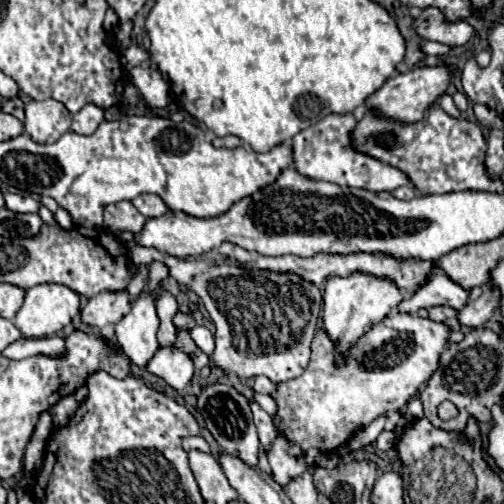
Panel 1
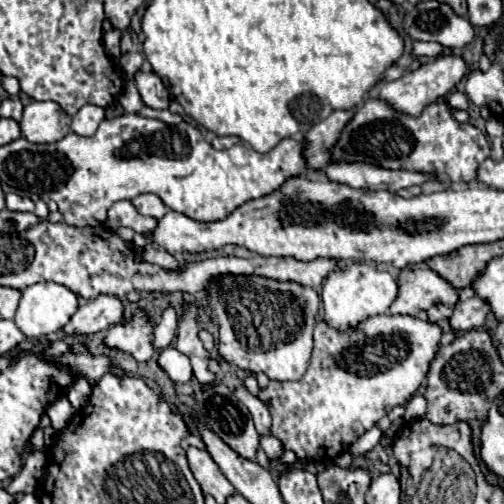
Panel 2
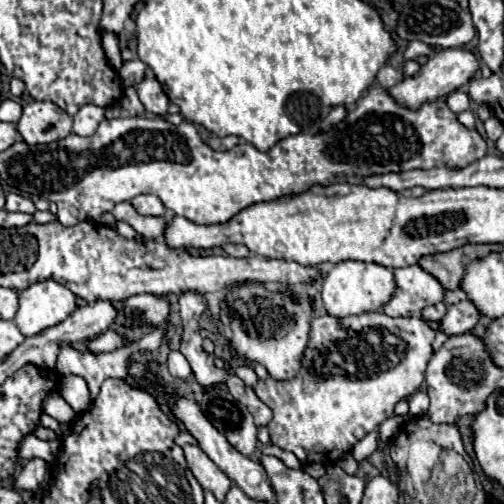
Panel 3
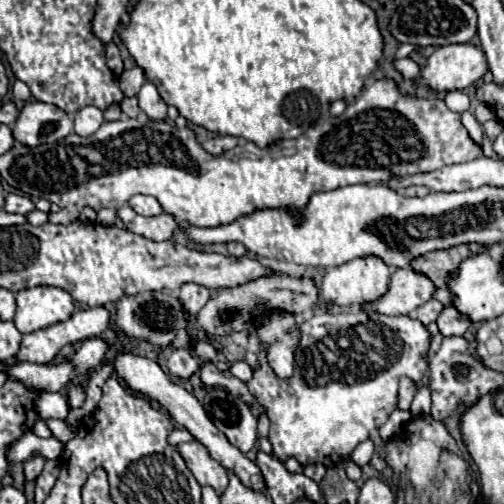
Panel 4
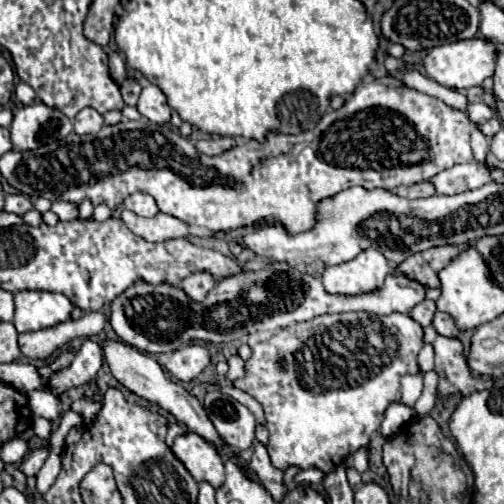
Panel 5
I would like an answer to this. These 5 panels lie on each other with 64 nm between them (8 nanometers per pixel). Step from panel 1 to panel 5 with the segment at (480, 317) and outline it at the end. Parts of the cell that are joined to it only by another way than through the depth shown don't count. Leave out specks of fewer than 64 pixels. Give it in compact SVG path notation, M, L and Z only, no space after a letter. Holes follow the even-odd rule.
M436 312L436 316L434 316L434 328L436 328L436 332L440 334L440 336L458 336L460 334L460 330L456 328L456 322L452 320L452 316L448 316L446 312Z

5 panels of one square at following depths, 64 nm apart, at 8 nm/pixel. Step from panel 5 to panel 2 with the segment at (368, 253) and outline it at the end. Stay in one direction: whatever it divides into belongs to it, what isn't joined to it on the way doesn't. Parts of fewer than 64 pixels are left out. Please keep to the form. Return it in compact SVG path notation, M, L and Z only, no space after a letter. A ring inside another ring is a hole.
M352 262L340 264L334 272L328 274L322 286L322 304L324 304L324 320L328 326L344 332L348 328L356 328L370 316L384 314L390 304L398 298L398 284L386 268L378 268L372 264Z

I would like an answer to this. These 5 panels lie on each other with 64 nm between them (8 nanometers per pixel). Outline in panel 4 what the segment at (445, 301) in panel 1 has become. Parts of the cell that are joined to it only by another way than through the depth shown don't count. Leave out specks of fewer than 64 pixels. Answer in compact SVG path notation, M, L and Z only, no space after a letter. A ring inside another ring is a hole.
M400 268L390 278L390 290L366 308L386 316L414 316L420 304L426 304L434 298L434 292L436 286L432 280L428 280L428 276L412 268Z

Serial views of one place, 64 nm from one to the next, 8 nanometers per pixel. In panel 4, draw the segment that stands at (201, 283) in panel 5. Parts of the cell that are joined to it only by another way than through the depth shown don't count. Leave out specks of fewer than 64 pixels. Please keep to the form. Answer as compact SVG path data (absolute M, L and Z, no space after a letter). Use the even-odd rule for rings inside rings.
M184 284L180 288L178 298L184 304L184 312L188 312L188 320L196 320L196 314L210 298L210 290L198 284Z

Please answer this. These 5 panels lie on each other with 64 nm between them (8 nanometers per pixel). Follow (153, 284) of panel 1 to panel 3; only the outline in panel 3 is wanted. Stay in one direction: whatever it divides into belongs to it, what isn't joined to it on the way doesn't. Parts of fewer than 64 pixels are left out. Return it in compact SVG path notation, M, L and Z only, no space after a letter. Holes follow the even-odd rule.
M108 330L108 332L100 334L96 340L90 340L90 352L94 352L94 354L112 352L122 346L128 346L128 342L116 330Z

